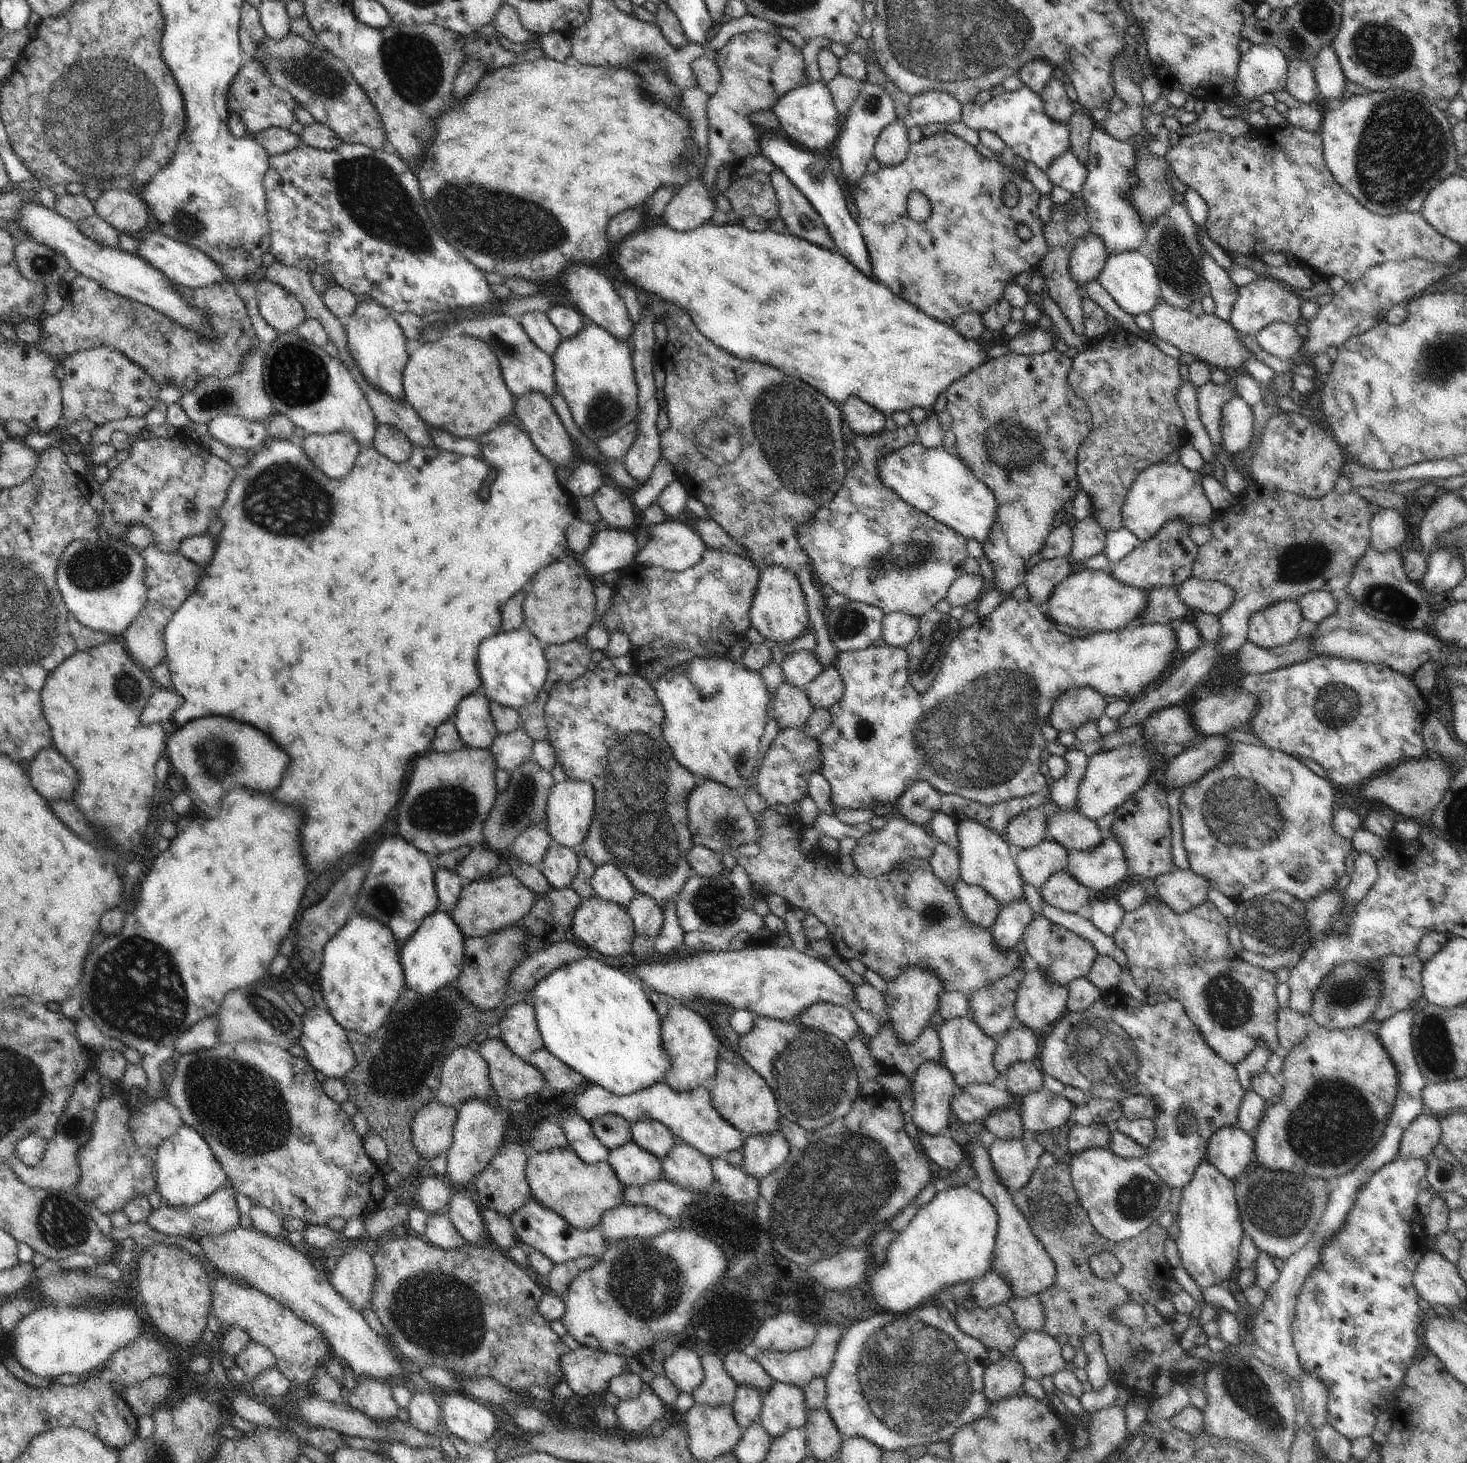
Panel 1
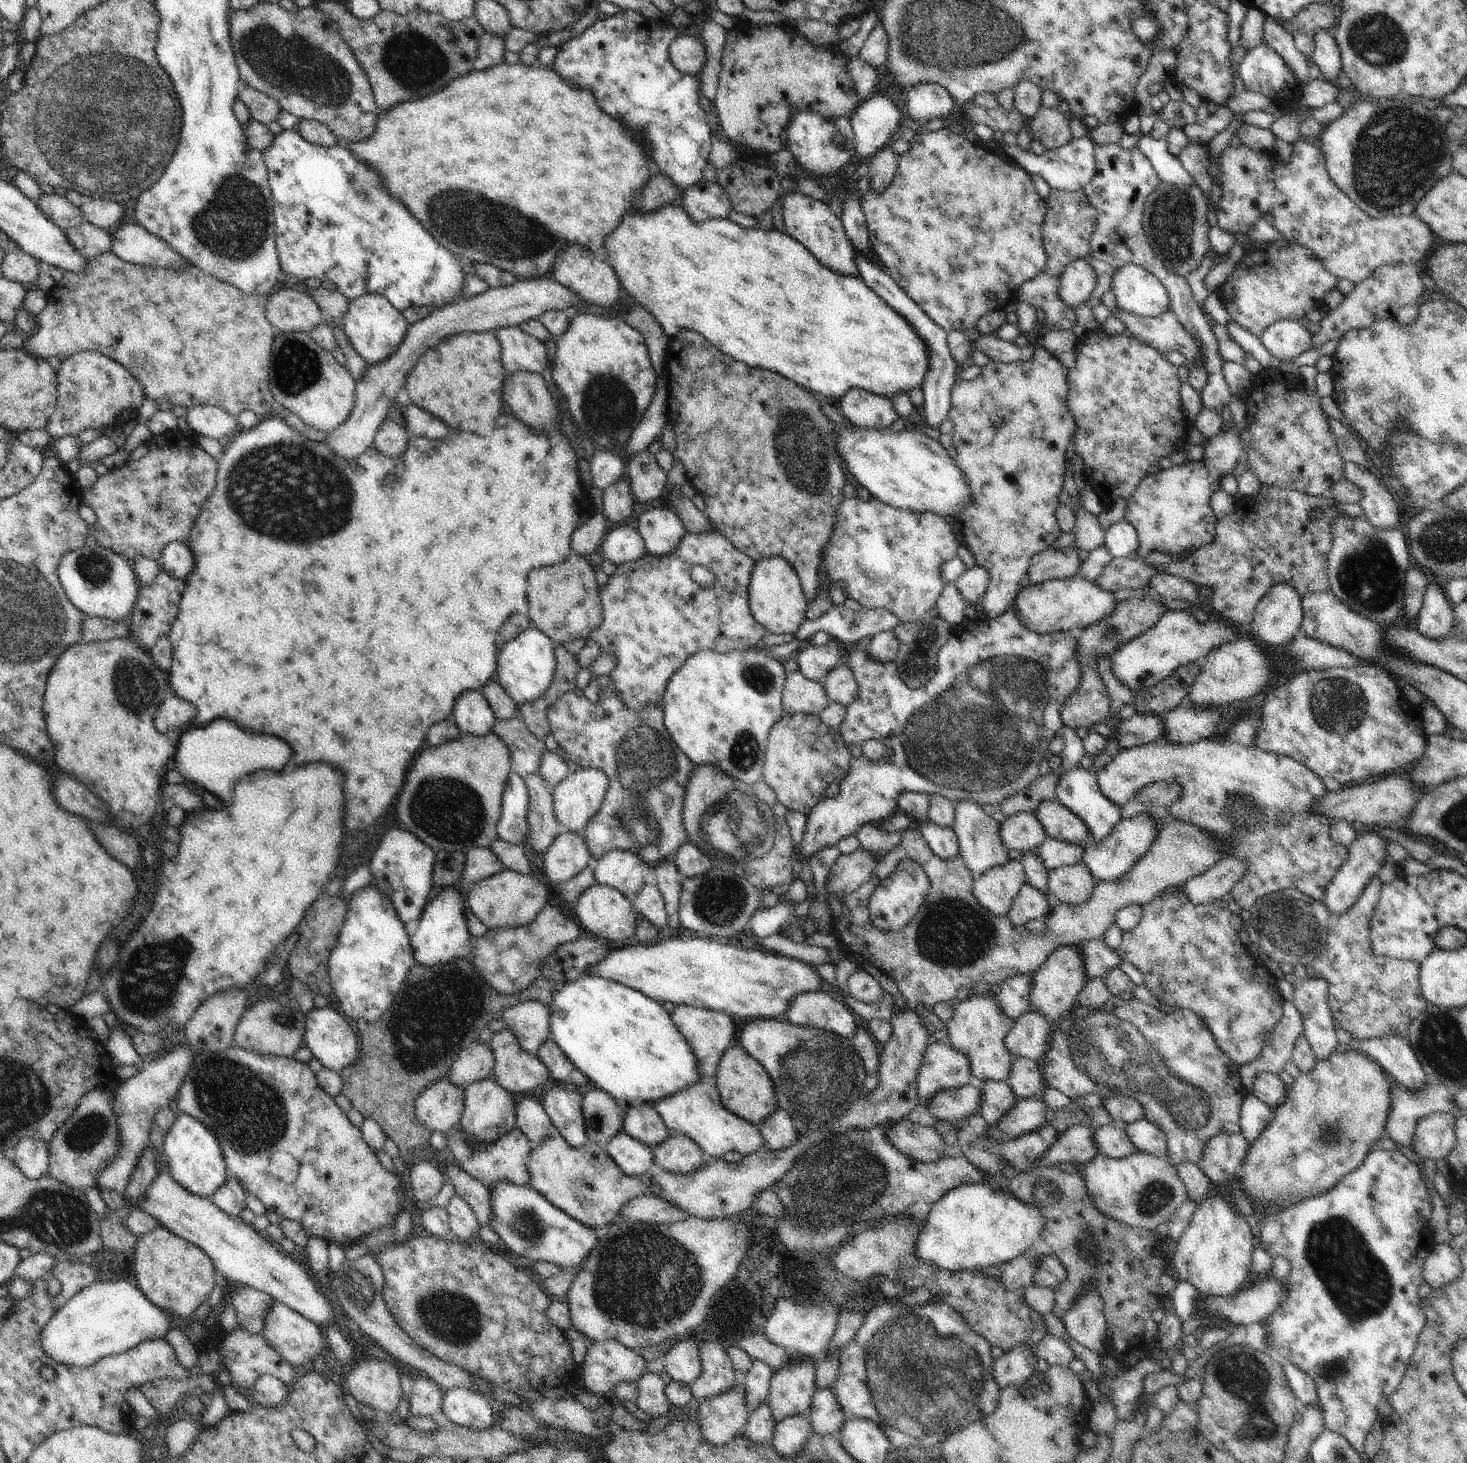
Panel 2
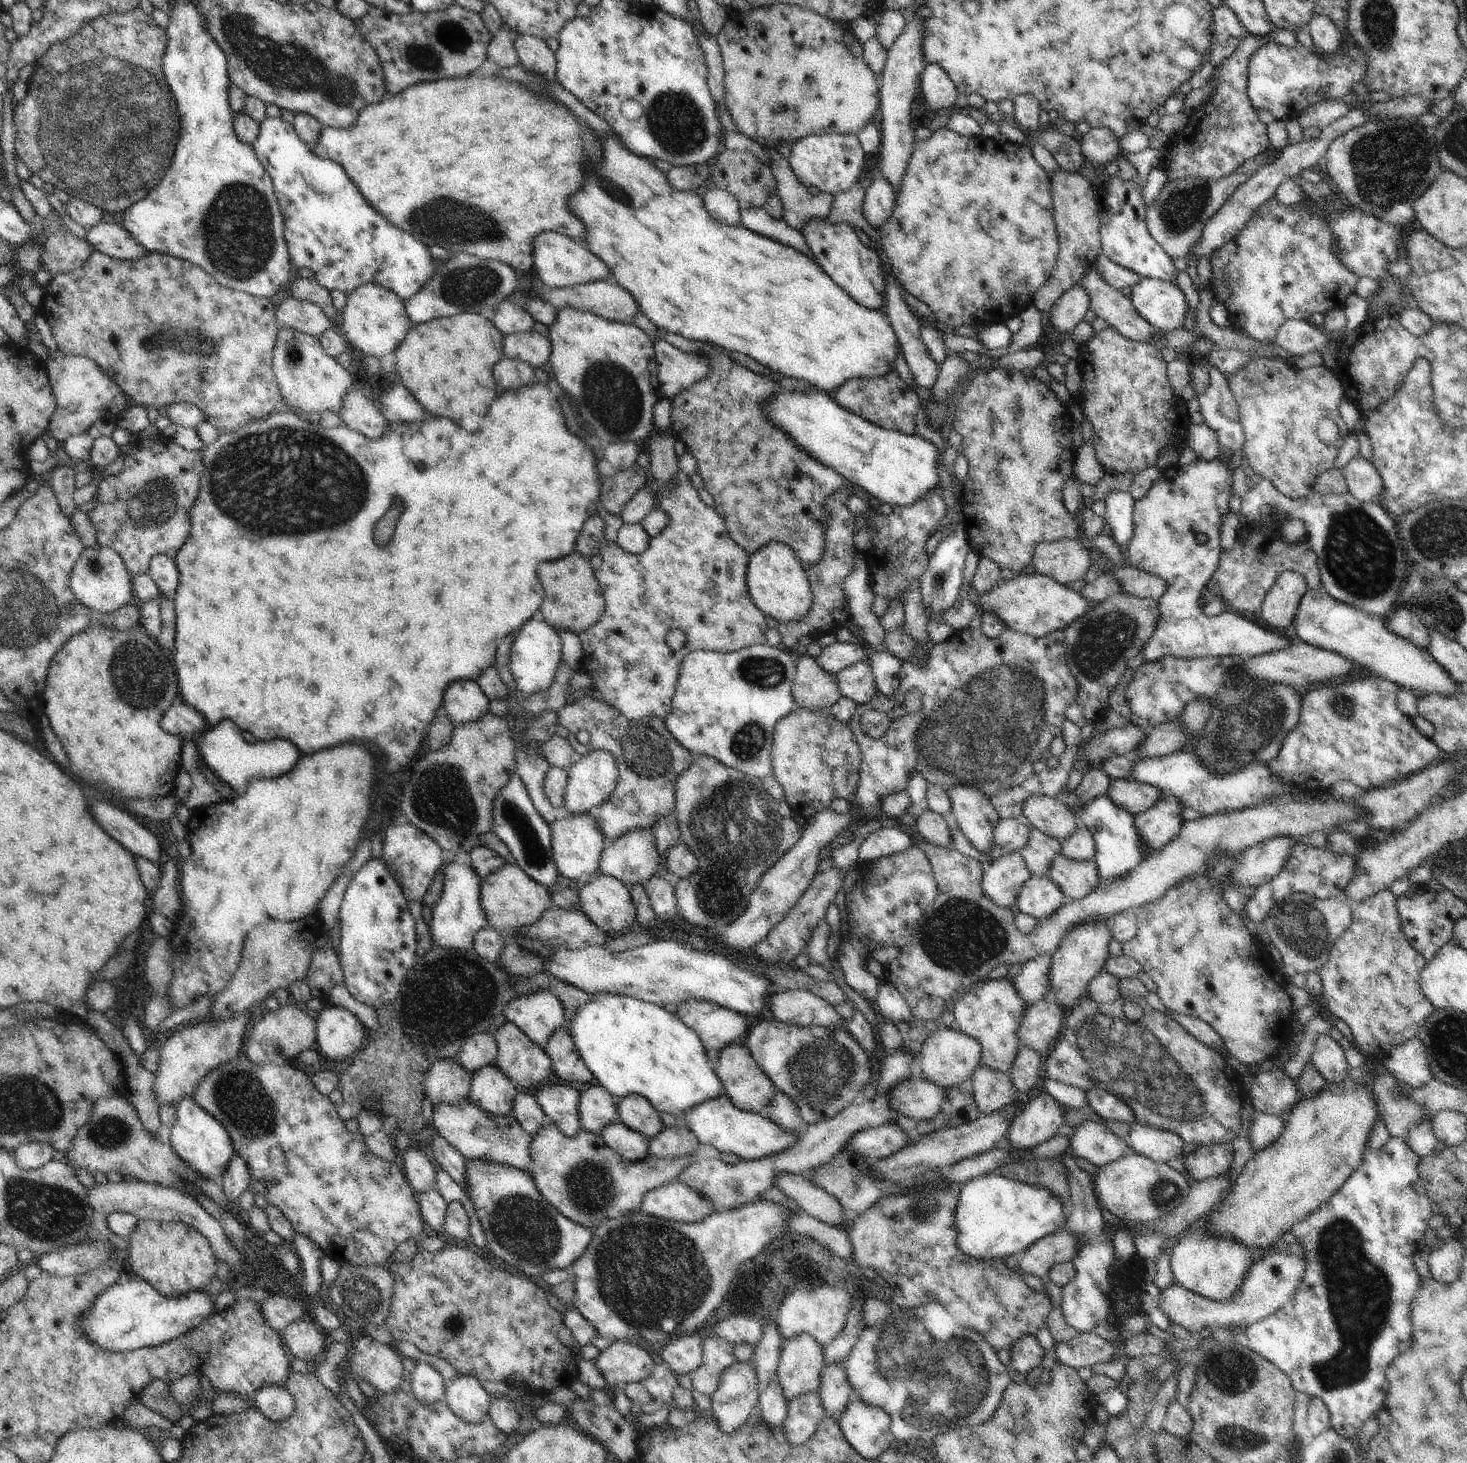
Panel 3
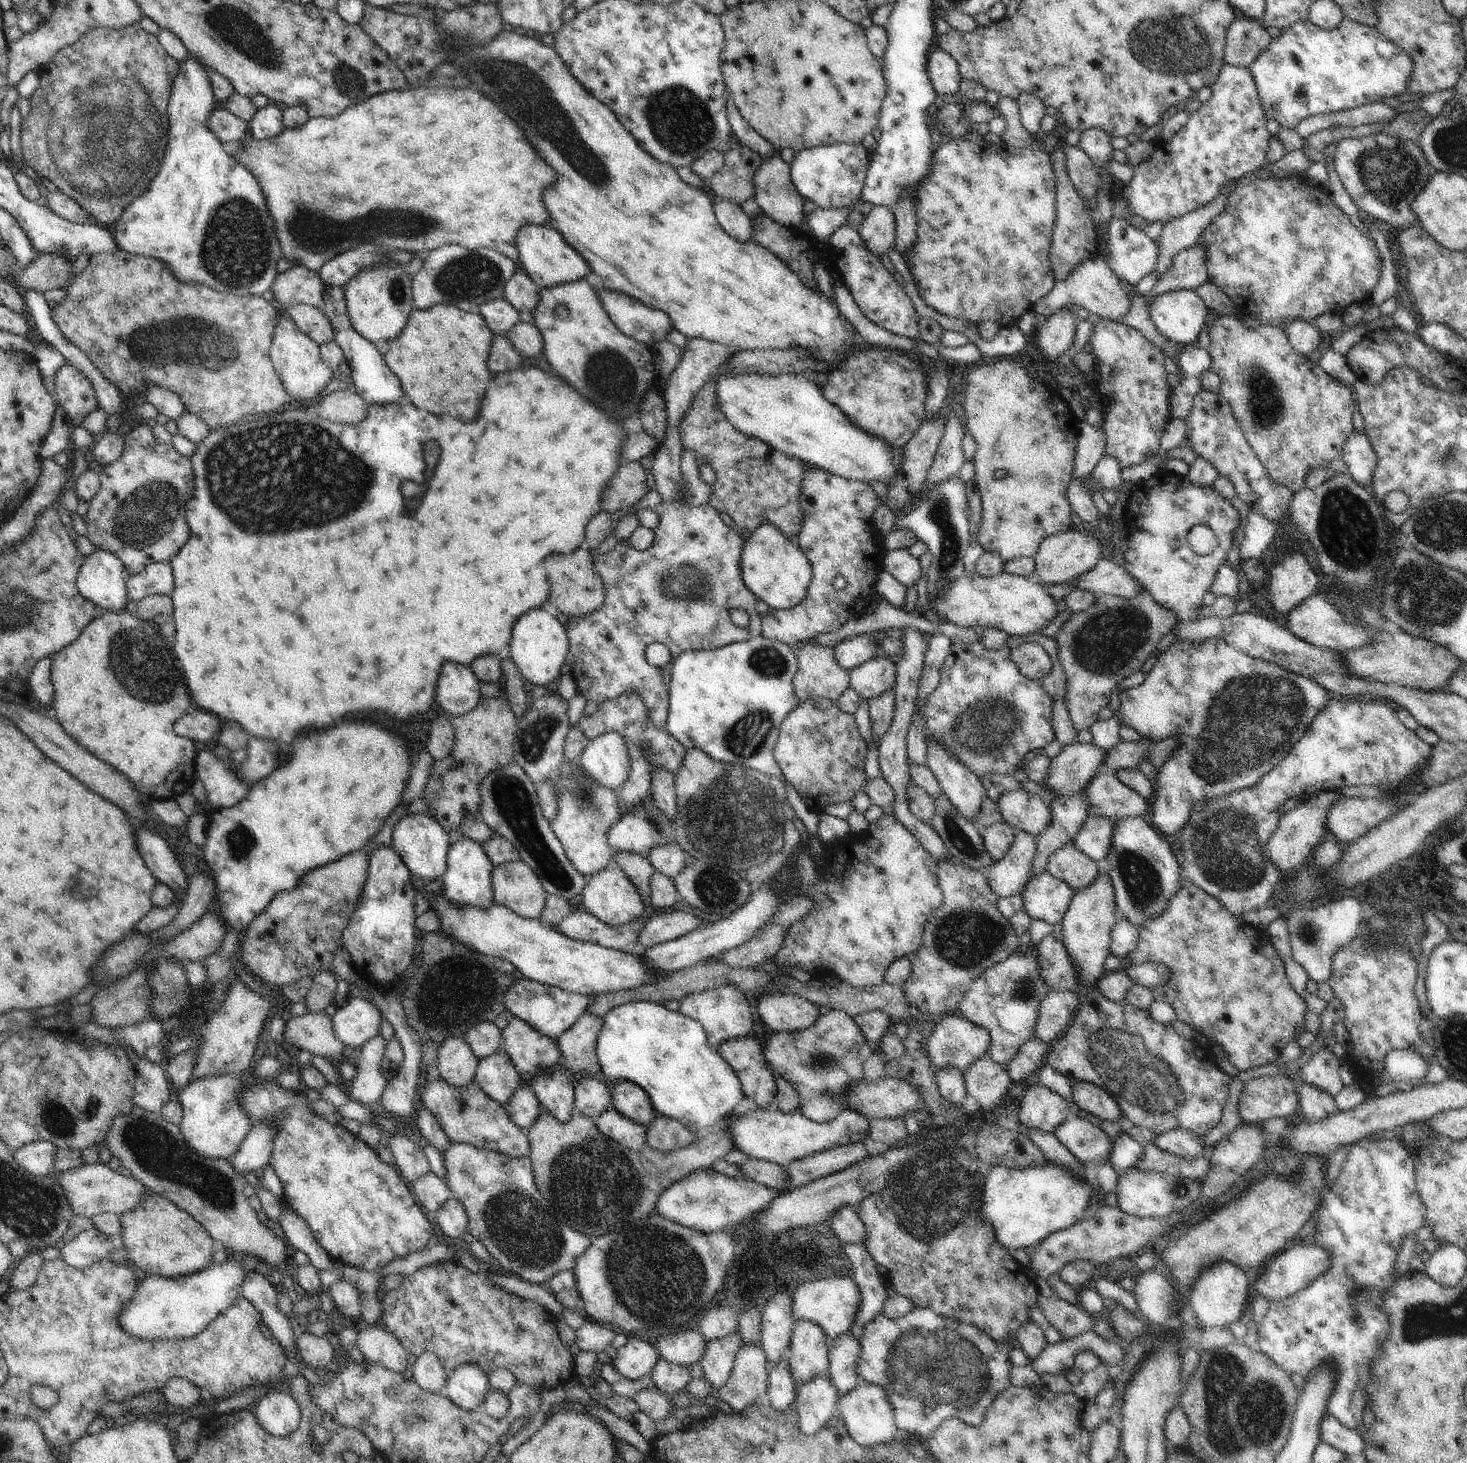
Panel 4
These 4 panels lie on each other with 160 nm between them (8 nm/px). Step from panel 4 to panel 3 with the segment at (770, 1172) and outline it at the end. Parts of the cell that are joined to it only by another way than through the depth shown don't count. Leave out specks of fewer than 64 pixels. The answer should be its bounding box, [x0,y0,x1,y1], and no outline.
[773,1171,848,1228]

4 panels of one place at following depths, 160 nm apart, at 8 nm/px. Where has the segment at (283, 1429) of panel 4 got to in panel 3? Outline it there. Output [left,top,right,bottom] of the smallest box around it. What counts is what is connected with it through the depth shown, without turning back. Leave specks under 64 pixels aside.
[254,1386,295,1422]

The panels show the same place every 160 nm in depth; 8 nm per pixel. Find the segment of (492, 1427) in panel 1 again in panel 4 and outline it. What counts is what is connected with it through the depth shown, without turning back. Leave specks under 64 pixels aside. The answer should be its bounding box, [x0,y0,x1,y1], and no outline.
[444,1363,491,1411]

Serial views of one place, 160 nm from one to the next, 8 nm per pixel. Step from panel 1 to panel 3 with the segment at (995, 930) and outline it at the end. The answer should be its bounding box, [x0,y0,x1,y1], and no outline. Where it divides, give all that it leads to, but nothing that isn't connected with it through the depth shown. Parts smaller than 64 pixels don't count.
[1015,876,1067,919]

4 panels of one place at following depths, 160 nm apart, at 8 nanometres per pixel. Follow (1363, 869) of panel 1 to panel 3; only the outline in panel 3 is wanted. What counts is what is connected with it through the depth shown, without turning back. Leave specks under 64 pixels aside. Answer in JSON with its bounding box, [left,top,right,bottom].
[1318,889,1435,1064]

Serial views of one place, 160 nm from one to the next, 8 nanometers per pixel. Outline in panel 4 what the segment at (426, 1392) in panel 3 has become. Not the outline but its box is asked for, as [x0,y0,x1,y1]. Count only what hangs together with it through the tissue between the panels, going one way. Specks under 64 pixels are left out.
[409,1351,447,1392]

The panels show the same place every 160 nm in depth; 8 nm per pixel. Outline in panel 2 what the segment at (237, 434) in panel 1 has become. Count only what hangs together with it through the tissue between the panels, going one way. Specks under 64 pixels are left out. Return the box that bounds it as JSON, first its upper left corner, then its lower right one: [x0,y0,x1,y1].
[185,404,240,440]

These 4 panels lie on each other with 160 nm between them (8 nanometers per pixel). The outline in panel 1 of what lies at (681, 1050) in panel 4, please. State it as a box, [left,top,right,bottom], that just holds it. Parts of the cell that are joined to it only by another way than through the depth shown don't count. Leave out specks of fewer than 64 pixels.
[530,957,673,1096]

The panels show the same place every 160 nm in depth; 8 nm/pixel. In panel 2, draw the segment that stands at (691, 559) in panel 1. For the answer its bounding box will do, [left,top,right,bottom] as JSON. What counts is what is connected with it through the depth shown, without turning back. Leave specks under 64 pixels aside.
[636,507,686,555]

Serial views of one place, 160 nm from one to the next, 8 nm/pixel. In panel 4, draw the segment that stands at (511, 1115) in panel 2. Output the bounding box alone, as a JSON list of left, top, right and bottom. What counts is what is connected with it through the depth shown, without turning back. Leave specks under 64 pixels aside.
[475,1048,526,1106]

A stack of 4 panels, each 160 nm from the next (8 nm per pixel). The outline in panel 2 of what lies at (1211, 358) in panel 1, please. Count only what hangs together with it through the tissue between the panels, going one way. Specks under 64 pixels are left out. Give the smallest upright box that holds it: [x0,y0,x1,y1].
[1113,306,1201,364]

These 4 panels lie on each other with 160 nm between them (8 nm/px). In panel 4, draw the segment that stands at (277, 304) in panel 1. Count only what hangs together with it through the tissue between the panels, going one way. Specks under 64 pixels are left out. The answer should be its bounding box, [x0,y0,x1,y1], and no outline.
[284,303,335,345]

